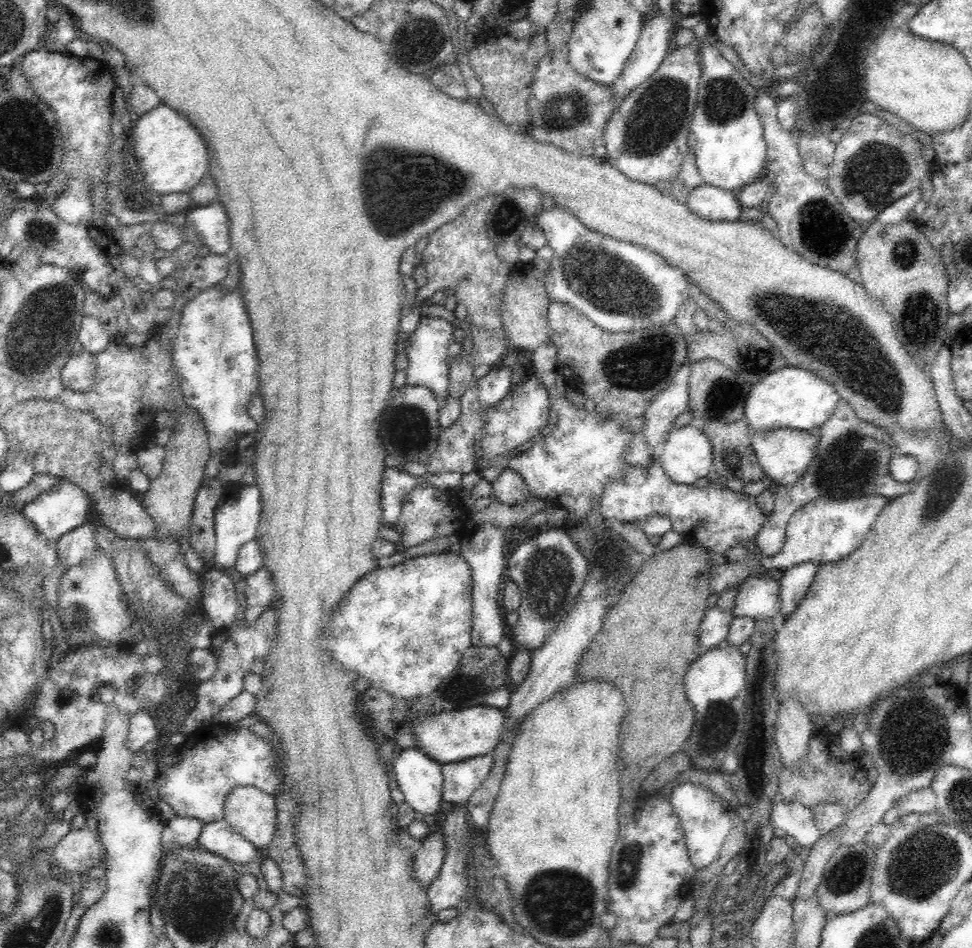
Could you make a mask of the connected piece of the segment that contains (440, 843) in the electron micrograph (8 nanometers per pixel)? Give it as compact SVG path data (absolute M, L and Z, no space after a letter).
M441 827L428 836L416 840L419 846L413 851L415 879L428 886L442 868L445 857L445 844Z

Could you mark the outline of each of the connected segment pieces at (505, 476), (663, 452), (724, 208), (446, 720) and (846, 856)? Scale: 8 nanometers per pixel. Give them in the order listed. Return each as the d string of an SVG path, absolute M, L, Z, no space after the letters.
M510 468L504 470L493 470L489 473L492 484L493 499L503 504L522 504L524 500L530 498L528 485L524 479L515 470Z
M692 425L670 431L656 457L673 482L694 485L698 478L712 476L712 443Z
M702 184L691 188L686 205L692 213L712 222L734 222L740 218L737 193Z
M484 703L468 706L462 710L450 710L450 712L444 710L440 714L424 716L414 722L415 748L442 765L480 756L496 748L502 736L504 720L503 709Z
M862 841L854 846L840 845L830 856L814 894L814 898L820 903L820 909L826 915L826 920L839 914L854 912L870 904L870 882L872 882L876 850L876 847L866 845Z

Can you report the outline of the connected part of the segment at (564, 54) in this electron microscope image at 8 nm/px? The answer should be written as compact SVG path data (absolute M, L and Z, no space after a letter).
M562 46L558 52L549 52L546 54L534 74L532 82L531 97L528 101L529 113L531 116L532 136L536 141L556 146L581 158L593 157L596 146L601 143L605 126L615 109L613 88L600 85L588 78L584 78L580 72L575 72L568 61L568 46Z

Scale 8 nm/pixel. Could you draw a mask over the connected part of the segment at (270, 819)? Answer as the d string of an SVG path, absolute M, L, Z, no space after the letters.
M236 786L224 802L223 819L256 848L267 848L276 832L275 797L255 786Z

